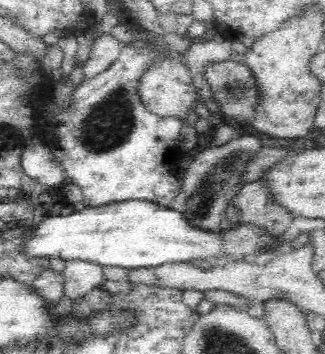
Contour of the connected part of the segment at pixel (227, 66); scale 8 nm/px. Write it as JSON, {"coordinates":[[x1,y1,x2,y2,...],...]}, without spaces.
{"coordinates":[[234,60,226,61,212,61,211,64,207,64,204,70,204,80,208,84,214,96,214,102,218,102,220,106,219,111,222,112,223,120,236,124,238,128,250,128,253,123,253,118,257,115,258,106,262,104,262,92,260,84,258,84,258,78,254,77,254,73,250,71,250,66,243,63,234,62]]}

